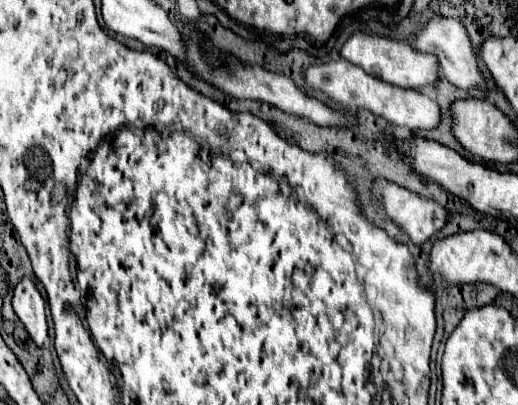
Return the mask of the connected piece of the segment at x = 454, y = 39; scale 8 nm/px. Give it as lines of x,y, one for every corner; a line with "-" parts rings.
444,16
430,18
426,22
426,26
414,34
414,44
412,46
414,46
414,52
426,52
426,54
436,56
440,76
444,76
454,86
458,86
462,90
484,86
480,70
478,70
476,54
472,50
470,40
468,40
468,32
458,18
444,18

